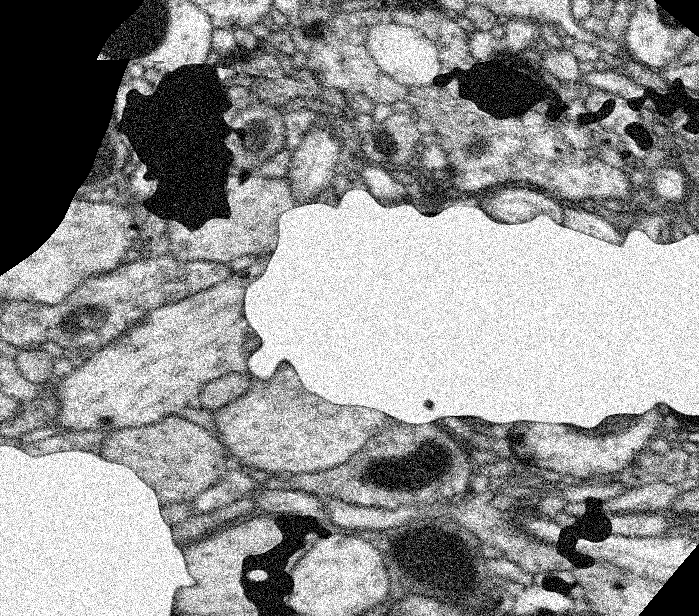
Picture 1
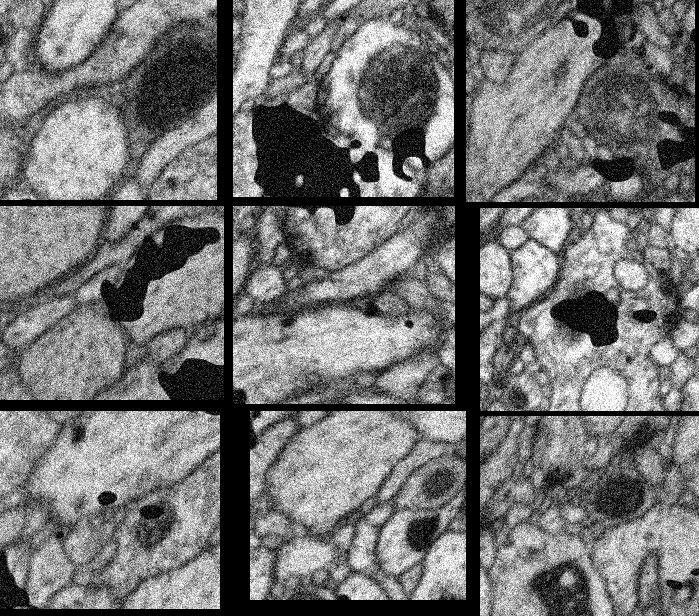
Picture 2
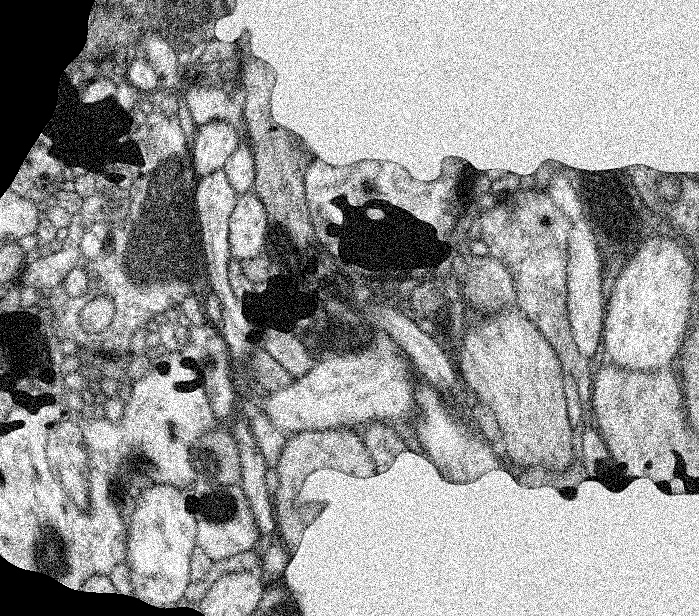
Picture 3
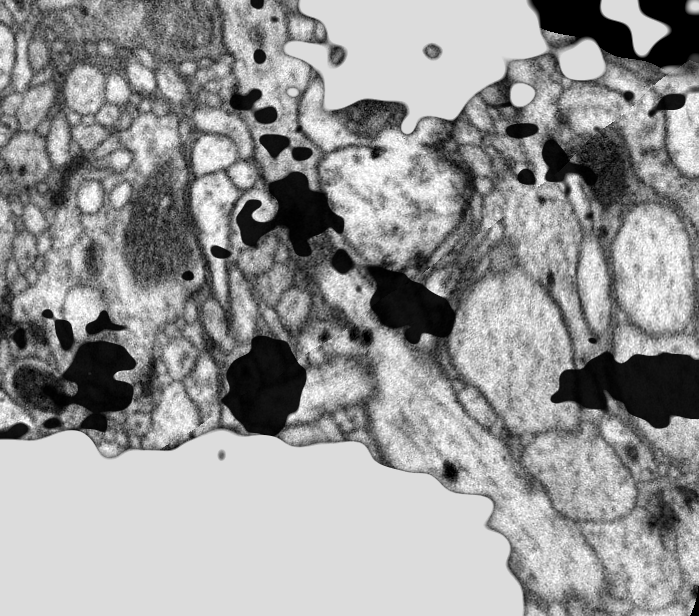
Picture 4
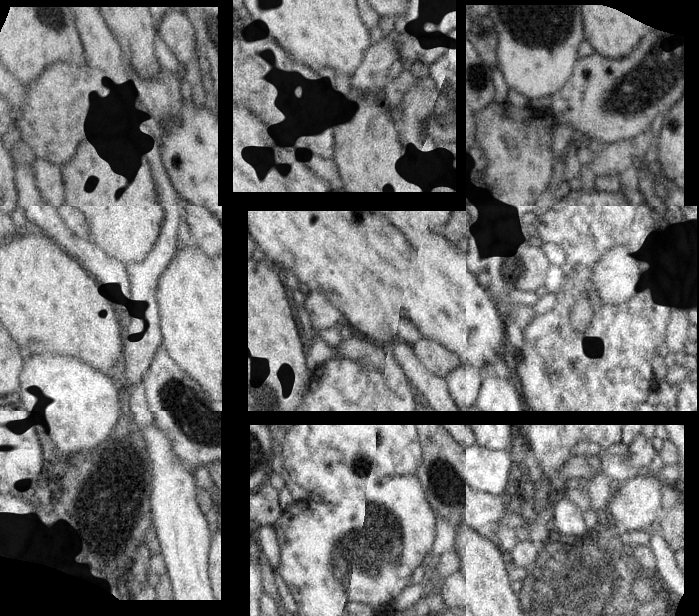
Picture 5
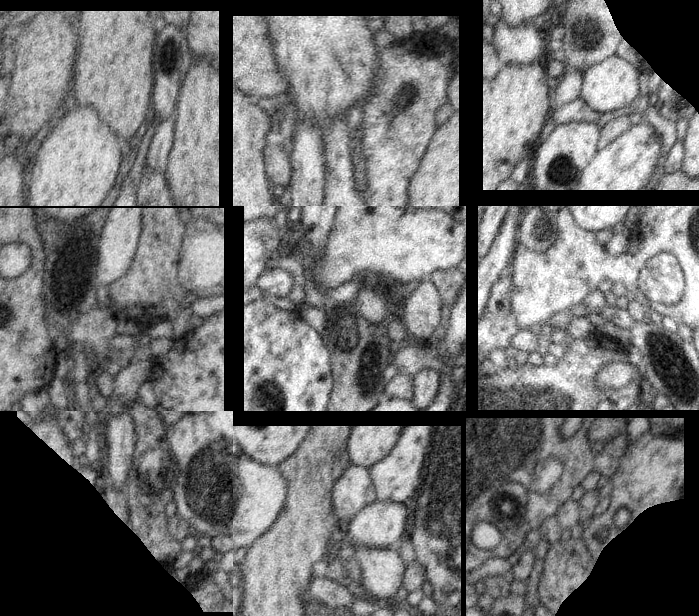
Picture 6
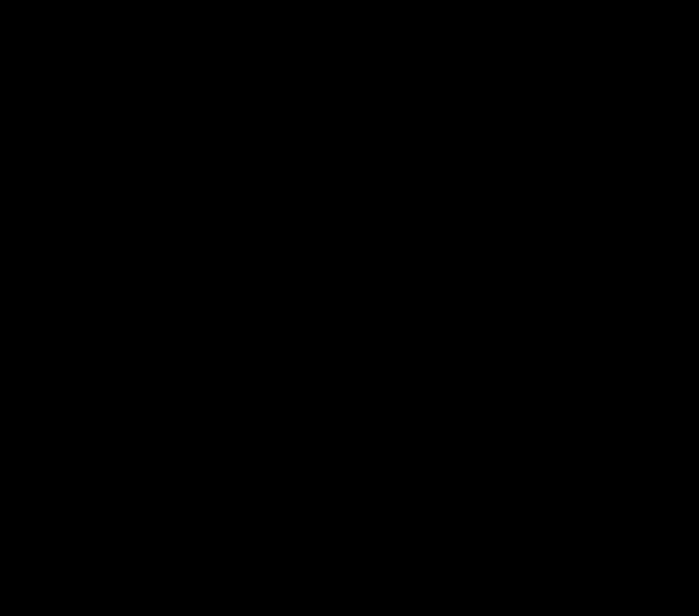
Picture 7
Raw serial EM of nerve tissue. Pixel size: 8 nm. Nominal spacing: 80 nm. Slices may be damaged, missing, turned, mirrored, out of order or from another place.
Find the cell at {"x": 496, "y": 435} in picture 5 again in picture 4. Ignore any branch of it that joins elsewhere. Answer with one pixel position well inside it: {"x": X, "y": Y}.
{"x": 211, "y": 198}

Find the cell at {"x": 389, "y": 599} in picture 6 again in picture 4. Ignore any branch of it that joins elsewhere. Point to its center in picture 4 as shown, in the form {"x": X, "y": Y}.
{"x": 206, "y": 120}

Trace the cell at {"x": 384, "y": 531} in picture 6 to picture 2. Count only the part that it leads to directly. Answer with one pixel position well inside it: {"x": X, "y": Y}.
{"x": 550, "y": 226}

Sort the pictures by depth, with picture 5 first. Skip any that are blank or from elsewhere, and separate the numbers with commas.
5, 1, 2, 4, 3, 6

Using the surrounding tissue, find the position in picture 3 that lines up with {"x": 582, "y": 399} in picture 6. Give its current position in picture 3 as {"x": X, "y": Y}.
{"x": 114, "y": 293}

